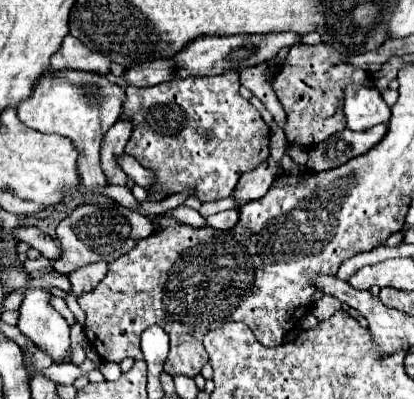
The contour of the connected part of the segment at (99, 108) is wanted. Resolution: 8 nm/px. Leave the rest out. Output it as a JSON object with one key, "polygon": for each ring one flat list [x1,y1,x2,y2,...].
{"polygon":[[62,71,42,79,42,83,34,89,32,97,18,105,18,117,22,123,36,131,68,137,80,153,78,173,82,185,86,185,86,189,104,187,108,181,100,167,100,141,104,133,120,119,124,99,124,89,110,83,104,75,86,71]]}

